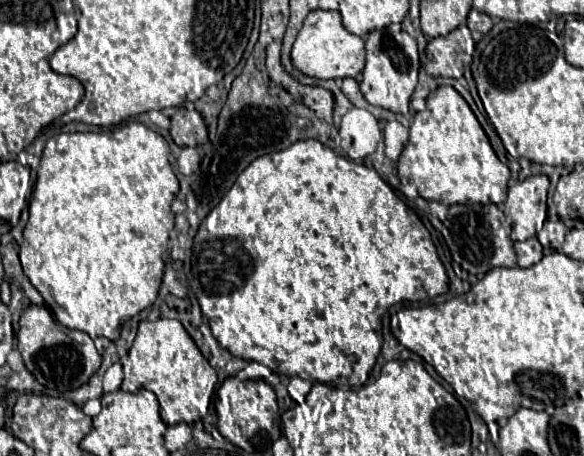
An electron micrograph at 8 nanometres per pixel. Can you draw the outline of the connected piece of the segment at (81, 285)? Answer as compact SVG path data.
M134 121L122 126L112 128L110 132L76 132L76 134L54 134L42 152L40 158L40 168L38 168L38 180L36 188L33 189L30 198L29 220L24 228L24 244L20 246L20 260L24 274L30 278L34 288L42 294L44 302L56 316L60 324L72 330L82 330L90 334L92 338L106 336L110 340L118 340L120 330L124 322L128 322L132 316L142 312L144 308L152 306L158 296L158 288L162 284L162 274L164 274L164 260L162 254L166 252L169 242L169 232L174 228L175 217L171 210L171 204L178 194L178 178L168 162L168 142L154 130L146 128L144 124Z

